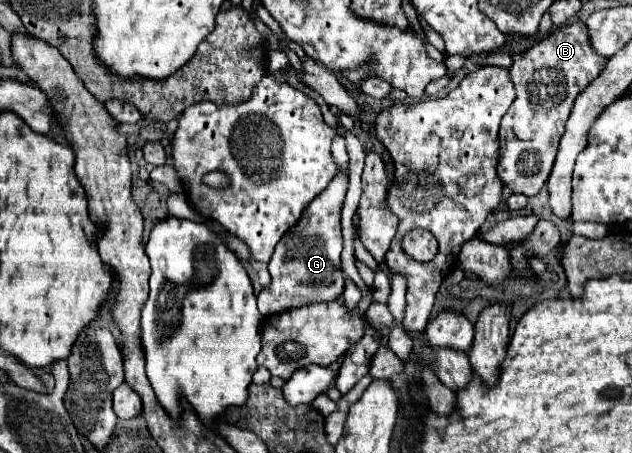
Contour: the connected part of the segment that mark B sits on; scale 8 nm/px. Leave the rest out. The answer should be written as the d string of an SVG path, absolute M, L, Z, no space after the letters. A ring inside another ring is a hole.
M583 21L563 25L545 35L523 53L513 53L511 79L517 89L517 99L503 115L499 129L499 165L501 181L513 191L523 195L537 195L545 185L559 139L565 131L567 115L577 95L603 71L607 59L593 51L589 29Z

